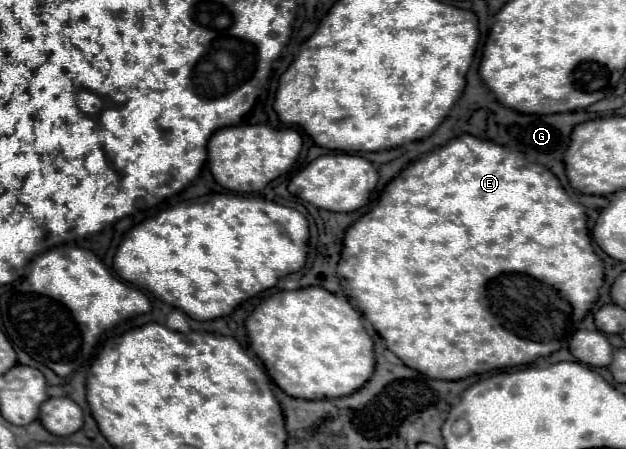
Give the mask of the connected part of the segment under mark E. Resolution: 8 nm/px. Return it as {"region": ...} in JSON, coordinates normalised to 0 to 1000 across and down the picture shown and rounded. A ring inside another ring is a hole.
{"region":[[[738,298],[719,312],[712,325],[703,325],[658,361],[617,412],[610,445],[553,512],[537,606],[559,677],[597,722],[599,737],[617,757],[620,780],[629,784],[649,815],[696,846],[735,846],[780,824],[837,815],[856,797],[895,780],[898,766],[920,739],[923,722],[952,673],[958,637],[965,633],[965,588],[946,552],[933,459],[911,445],[891,396],[875,374],[840,361],[837,347],[824,334],[812,334],[808,325],[757,307],[751,298]]]}

